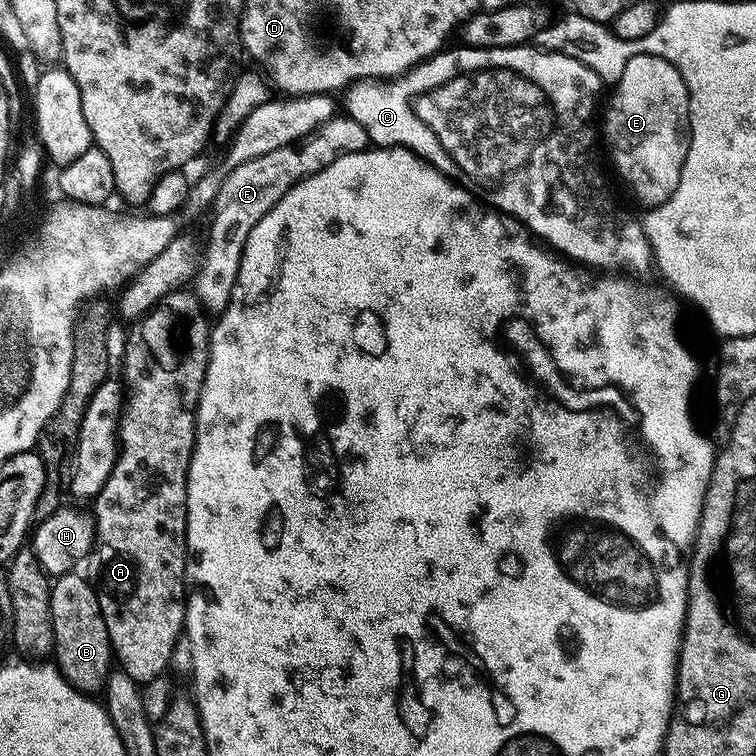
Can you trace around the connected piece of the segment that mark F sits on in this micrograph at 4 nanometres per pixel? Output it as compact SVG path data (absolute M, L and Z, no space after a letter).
M336 114L311 135L296 143L243 162L221 183L214 203L216 213L213 214L212 225L208 228L208 245L202 248L194 277L194 295L205 313L219 314L226 310L236 285L246 238L250 238L250 230L254 230L254 226L258 226L258 222L262 222L262 218L270 214L272 207L295 184L302 182L310 174L326 170L330 162L338 162L338 158L346 154L365 151L369 144L366 130L362 130L358 122L354 122L347 114Z

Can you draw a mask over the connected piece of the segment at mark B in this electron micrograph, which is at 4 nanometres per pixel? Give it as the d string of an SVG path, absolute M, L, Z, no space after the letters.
M70 571L51 581L52 593L48 605L54 630L54 664L61 677L77 693L96 694L107 685L108 673L114 668L114 657L98 592L87 575L79 574L79 571Z

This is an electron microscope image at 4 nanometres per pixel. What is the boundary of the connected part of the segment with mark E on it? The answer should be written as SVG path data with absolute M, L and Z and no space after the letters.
M638 54L626 62L622 78L611 85L608 105L602 108L602 144L608 147L608 156L616 167L624 184L636 195L636 200L645 209L657 208L678 190L682 170L686 166L686 154L692 141L690 118L688 117L688 87L682 74L664 58L650 54Z

